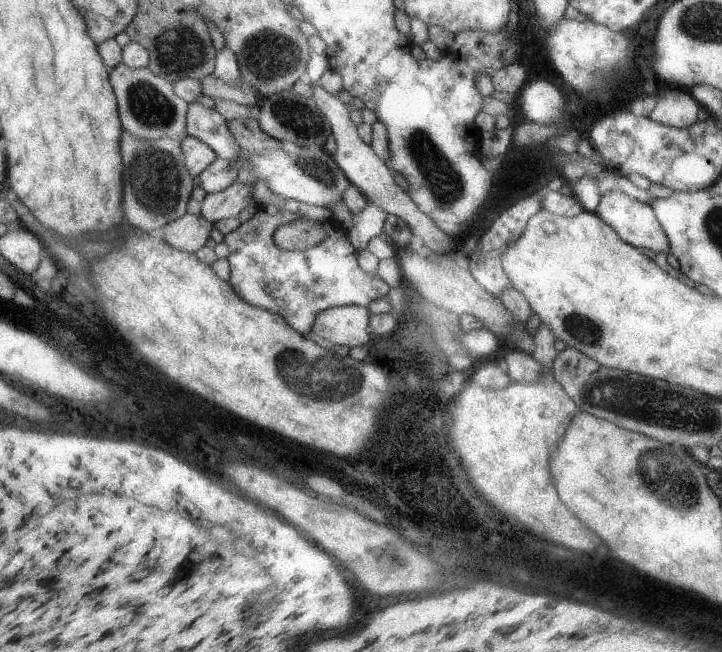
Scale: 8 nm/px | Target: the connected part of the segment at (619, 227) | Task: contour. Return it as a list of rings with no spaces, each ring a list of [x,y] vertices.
[[[608,191],[601,194],[595,213],[618,233],[618,236],[636,248],[648,248],[654,252],[669,253],[669,240],[656,212],[646,203],[628,196],[625,192]]]

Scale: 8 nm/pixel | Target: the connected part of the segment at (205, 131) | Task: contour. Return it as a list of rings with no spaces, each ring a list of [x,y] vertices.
[[[191,103],[189,132],[206,141],[223,159],[238,161],[243,147],[231,131],[230,121],[216,107]]]

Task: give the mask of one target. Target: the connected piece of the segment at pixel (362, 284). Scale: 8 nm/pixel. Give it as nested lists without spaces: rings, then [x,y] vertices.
[[[278,205],[261,206],[247,223],[241,224],[226,236],[226,242],[231,246],[231,255],[228,258],[232,268],[230,281],[243,298],[248,298],[257,307],[267,308],[285,316],[302,334],[310,334],[314,332],[321,312],[344,305],[370,307],[375,300],[390,294],[391,286],[388,282],[381,276],[368,274],[362,268],[360,251],[354,246],[349,231],[336,222],[325,224],[327,237],[322,244],[305,251],[283,249],[275,239],[276,232],[282,225],[294,222],[298,217],[297,213]]]

